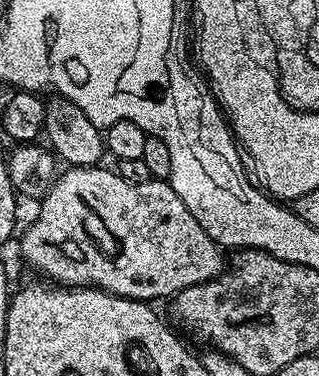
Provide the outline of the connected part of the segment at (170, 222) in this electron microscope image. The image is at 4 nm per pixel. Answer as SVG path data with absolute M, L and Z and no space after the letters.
M102 165L72 166L64 169L64 174L62 171L58 175L57 181L51 185L50 190L43 195L38 203L38 206L40 205L39 215L32 220L31 227L24 232L23 239L19 242L19 250L23 253L24 260L39 273L36 275L61 286L93 286L97 290L104 290L122 298L135 298L139 302L150 303L152 300L155 300L151 298L170 299L193 284L210 282L212 278L224 273L224 251L205 232L205 228L201 228L201 224L197 224L197 220L193 220L193 212L189 212L189 208L185 208L185 204L181 204L181 196L177 196L177 192L173 192L170 181L152 180L145 184L129 184L129 180L122 178L114 169L103 169Z

